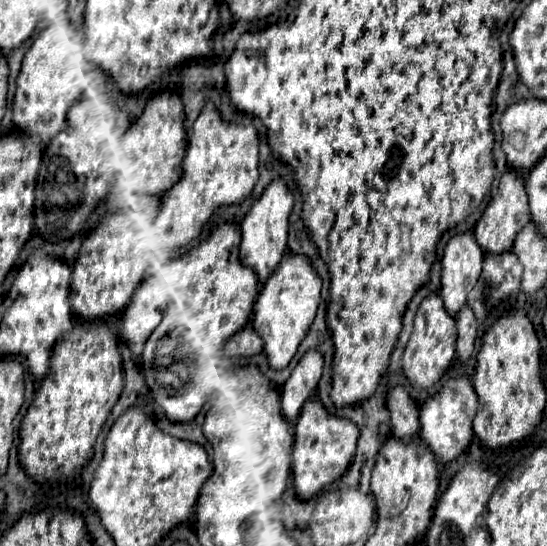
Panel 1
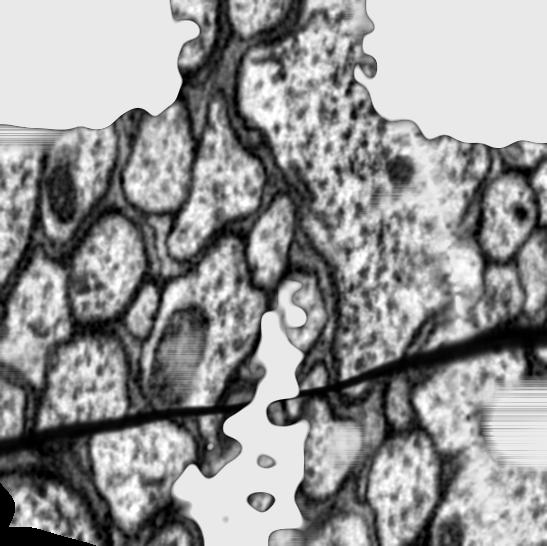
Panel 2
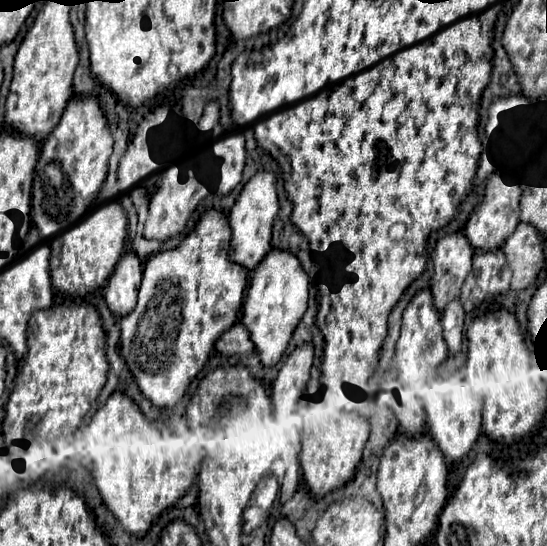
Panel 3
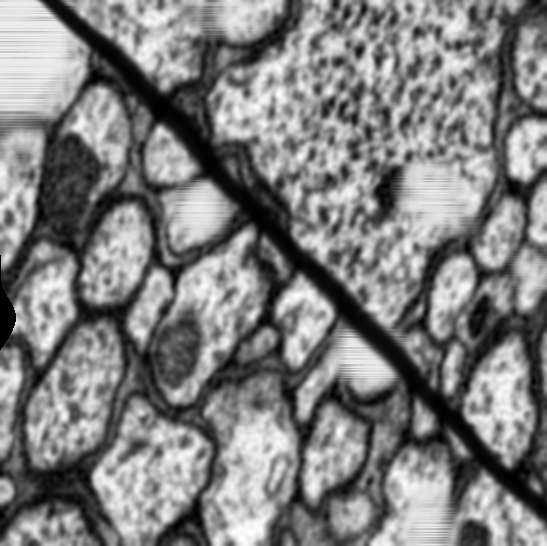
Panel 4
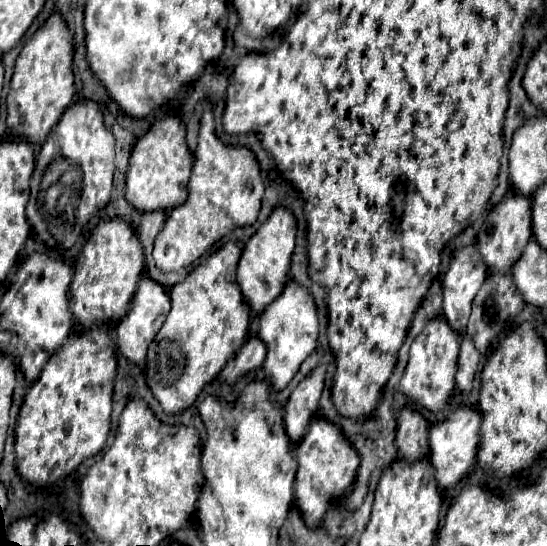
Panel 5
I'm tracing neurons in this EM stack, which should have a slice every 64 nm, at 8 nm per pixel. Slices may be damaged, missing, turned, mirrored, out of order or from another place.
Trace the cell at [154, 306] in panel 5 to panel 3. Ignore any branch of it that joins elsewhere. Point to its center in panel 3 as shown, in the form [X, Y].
[121, 295]

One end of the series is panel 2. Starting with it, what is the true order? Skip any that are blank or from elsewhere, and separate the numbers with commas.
2, 3, 1, 4, 5

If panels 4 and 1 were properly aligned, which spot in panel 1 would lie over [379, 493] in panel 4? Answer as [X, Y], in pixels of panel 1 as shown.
[369, 492]

